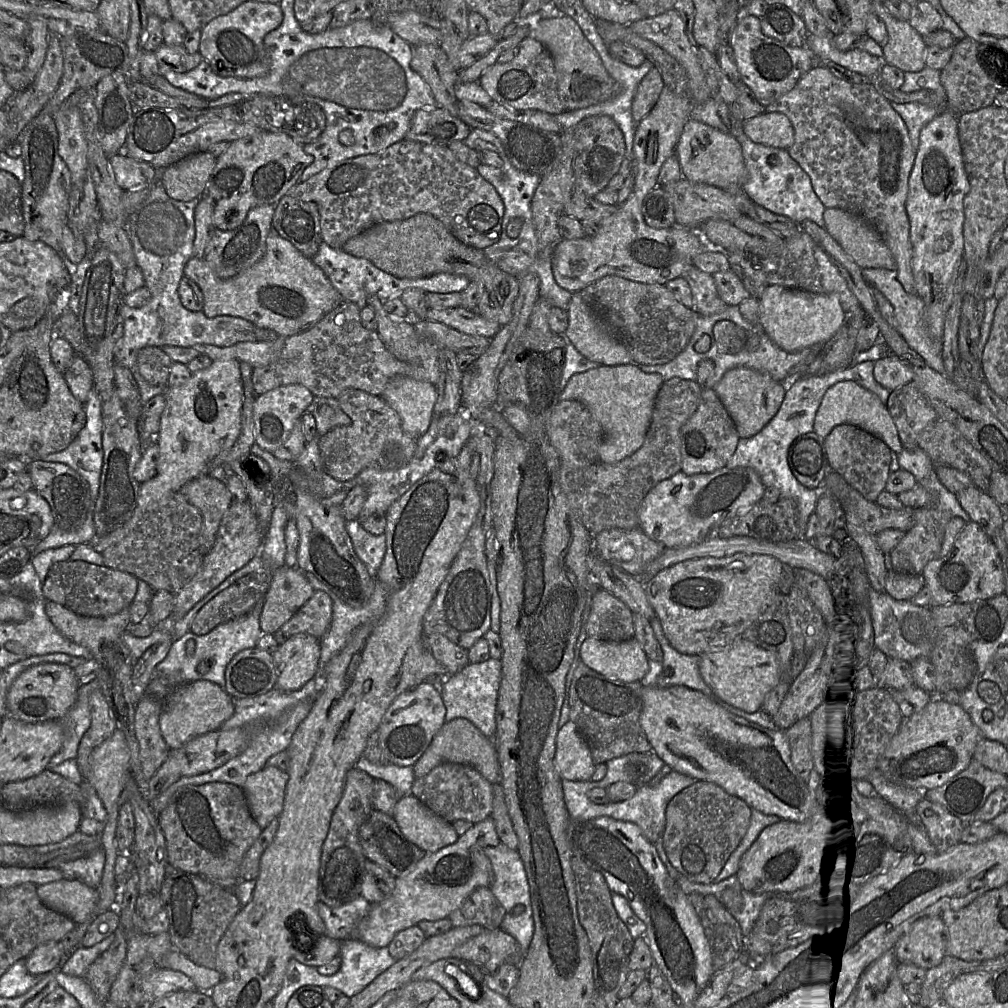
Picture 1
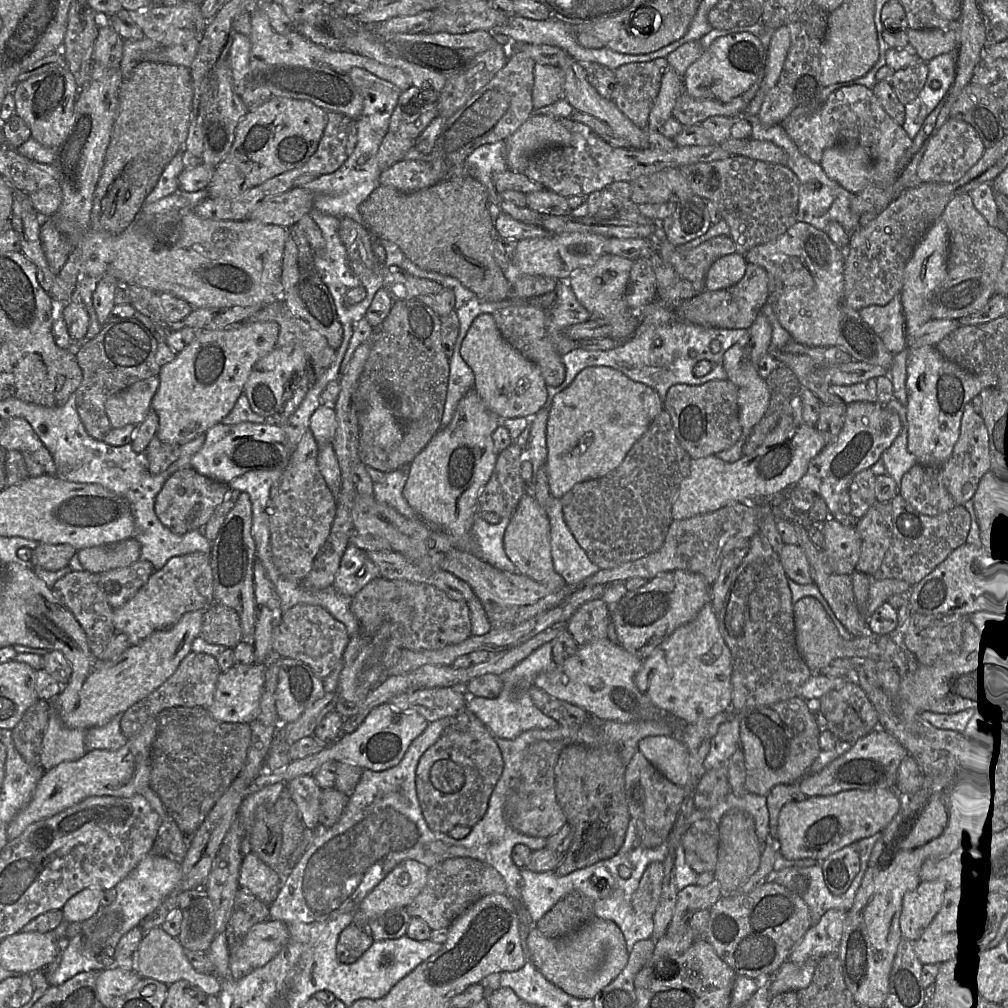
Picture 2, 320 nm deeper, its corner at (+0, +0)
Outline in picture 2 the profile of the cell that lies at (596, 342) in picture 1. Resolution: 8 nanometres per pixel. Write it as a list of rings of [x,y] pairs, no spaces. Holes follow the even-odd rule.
[[[603,254],[593,265],[576,271],[567,280],[579,303],[590,313],[591,319],[610,321],[610,337],[616,341],[630,338],[641,322],[625,302],[632,264],[630,259]]]

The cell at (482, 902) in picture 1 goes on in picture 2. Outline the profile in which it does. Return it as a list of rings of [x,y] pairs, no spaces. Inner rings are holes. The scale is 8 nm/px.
[[[457,857],[429,868],[425,886],[405,909],[412,918],[424,920],[431,930],[439,930],[449,928],[481,897],[505,893],[505,881],[493,867],[473,858]]]

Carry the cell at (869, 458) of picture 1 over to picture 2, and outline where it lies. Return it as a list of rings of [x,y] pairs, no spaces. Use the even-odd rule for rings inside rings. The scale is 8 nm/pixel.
[[[871,468],[859,472],[851,481],[849,486],[850,498],[853,506],[850,515],[860,519],[868,509],[877,502],[875,495],[876,475]]]

